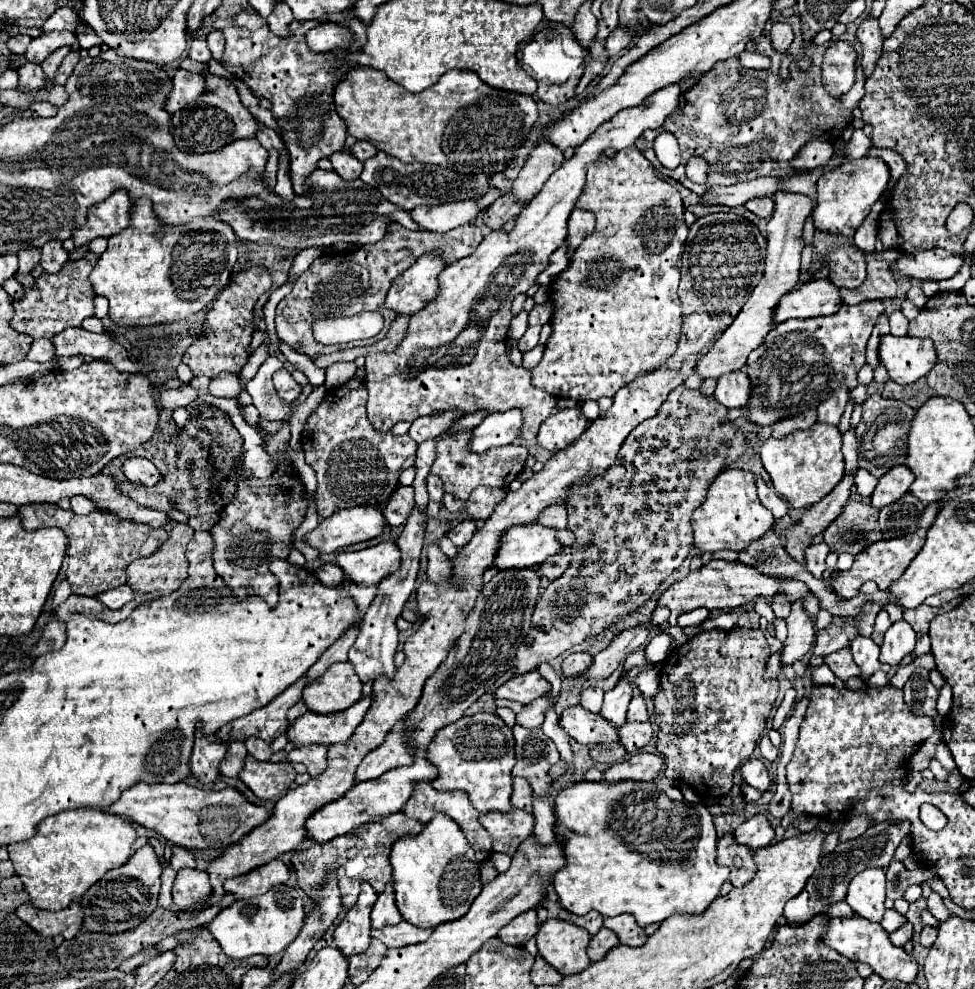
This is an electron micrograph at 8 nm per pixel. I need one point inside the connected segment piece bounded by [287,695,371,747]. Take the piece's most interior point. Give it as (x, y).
(328, 729)

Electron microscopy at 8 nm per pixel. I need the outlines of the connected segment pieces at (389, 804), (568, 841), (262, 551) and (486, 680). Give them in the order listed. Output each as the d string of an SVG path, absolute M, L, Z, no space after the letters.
M417 753L415 763L409 767L391 769L373 781L359 781L347 795L323 805L307 819L307 823L305 823L307 837L313 839L315 843L327 843L335 837L349 835L349 833L357 831L361 825L377 821L379 817L399 813L403 809L403 805L407 803L407 799L411 797L413 783L415 781L431 781L431 775L435 775L435 767L425 759L425 755Z
M581 781L581 783L573 783L573 787L569 789L563 789L555 803L553 803L553 809L555 809L555 837L561 837L563 839L563 853L565 853L565 867L561 867L555 875L553 875L553 887L559 895L559 903L563 909L575 913L575 915L587 915L591 909L599 911L603 917L617 917L621 913L629 913L635 917L637 925L639 927L647 927L651 923L663 923L669 915L699 915L703 913L717 897L719 897L719 889L721 885L727 881L729 877L729 869L727 867L721 867L717 865L715 861L715 843L717 843L717 835L715 835L715 825L713 825L713 817L711 813L707 811L707 807L703 803L697 803L697 805L691 805L683 799L681 795L681 789L671 785L661 785L661 781L621 781L621 783L593 783L593 781Z
M206 376L193 377L189 385L201 391L203 403L221 407L229 413L233 425L243 435L243 467L253 475L249 483L241 483L237 499L229 503L229 507L225 507L225 515L221 513L221 519L211 527L213 569L221 579L225 579L225 583L233 589L233 593L239 599L249 599L257 595L263 597L269 605L275 605L279 597L279 581L269 571L269 561L273 557L289 557L293 533L303 523L309 505L305 485L299 479L299 475L289 469L289 459L277 461L275 457L269 457L263 433L243 419L237 399L217 399L205 395L205 387L209 385L209 377Z
M527 567L501 569L489 583L483 585L475 607L467 615L465 633L461 635L459 643L455 643L453 651L449 651L445 663L441 663L435 675L427 679L421 703L405 721L409 727L415 727L411 735L411 745L415 749L425 749L439 729L461 719L465 709L485 695L497 677L511 669L517 647L531 627L531 615L539 599L539 583L539 573L533 567Z

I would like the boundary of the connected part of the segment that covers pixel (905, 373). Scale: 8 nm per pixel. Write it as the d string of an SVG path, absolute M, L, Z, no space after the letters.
M883 335L879 343L879 363L885 365L889 377L899 385L909 385L927 375L935 363L935 347L931 339Z

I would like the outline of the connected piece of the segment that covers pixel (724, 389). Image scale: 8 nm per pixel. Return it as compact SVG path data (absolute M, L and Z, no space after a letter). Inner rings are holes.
M733 371L729 375L723 375L717 381L717 389L715 389L715 399L725 405L727 409L733 407L745 407L747 401L751 397L751 381L747 377L747 373L743 371Z

